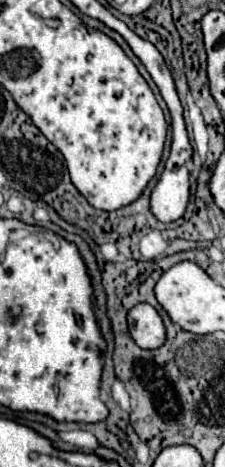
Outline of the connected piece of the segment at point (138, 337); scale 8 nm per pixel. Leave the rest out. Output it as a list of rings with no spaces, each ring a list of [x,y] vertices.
[[[138,304],[128,312],[128,328],[130,336],[140,348],[154,350],[166,342],[164,322],[150,304]]]

